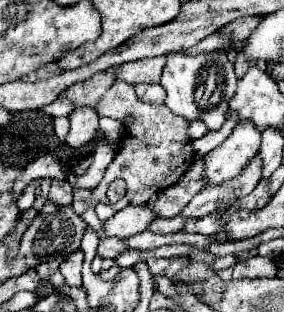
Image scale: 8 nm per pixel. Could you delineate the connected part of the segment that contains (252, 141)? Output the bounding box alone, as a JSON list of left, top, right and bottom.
[206,120,260,184]

